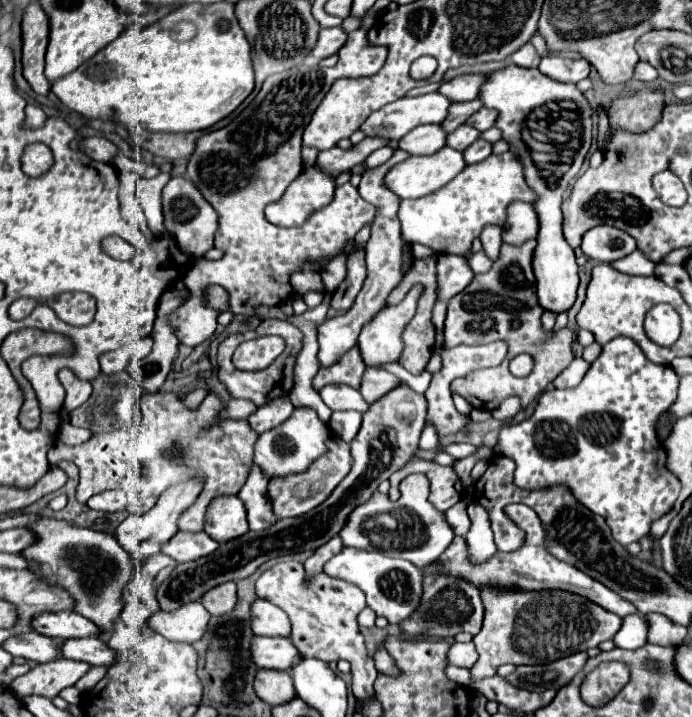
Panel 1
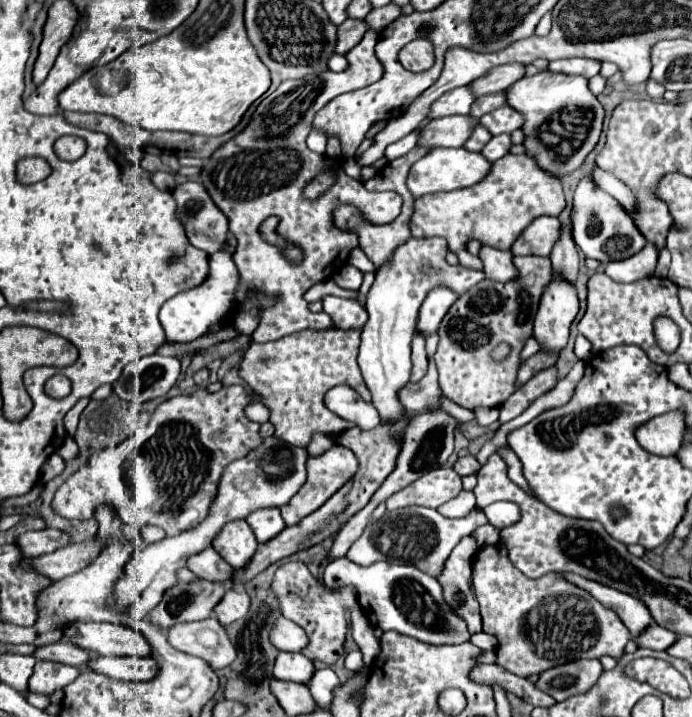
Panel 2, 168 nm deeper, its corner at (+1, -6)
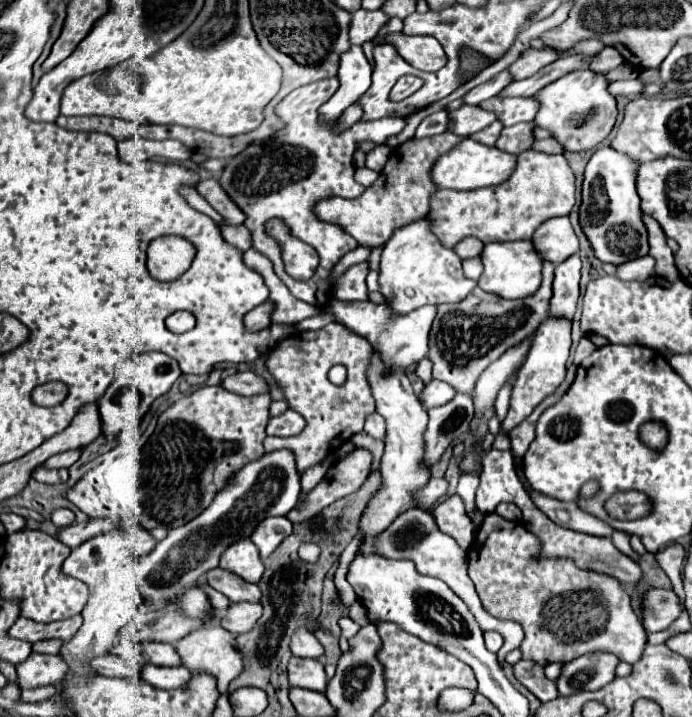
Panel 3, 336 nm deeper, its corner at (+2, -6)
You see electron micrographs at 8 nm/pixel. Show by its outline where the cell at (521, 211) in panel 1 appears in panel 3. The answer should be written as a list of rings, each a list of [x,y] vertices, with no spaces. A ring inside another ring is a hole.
[[[554,217],[550,221],[544,221],[534,231],[532,243],[538,255],[552,263],[562,263],[566,257],[578,251],[578,239],[568,217]]]

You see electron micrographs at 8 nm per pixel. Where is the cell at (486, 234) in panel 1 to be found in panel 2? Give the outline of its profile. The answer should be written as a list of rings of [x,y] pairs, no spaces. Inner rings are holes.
[[[481,247],[479,259],[485,265],[485,277],[491,281],[511,281],[517,277],[517,269],[513,265],[513,253],[501,251],[495,247]]]

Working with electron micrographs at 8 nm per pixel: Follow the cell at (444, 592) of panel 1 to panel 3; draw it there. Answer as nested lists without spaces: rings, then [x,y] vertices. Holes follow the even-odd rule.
[[[452,495],[436,505],[432,509],[432,515],[438,521],[438,527],[446,529],[446,533],[450,533],[462,549],[468,549],[474,543],[476,525],[468,519],[464,501],[458,495]]]

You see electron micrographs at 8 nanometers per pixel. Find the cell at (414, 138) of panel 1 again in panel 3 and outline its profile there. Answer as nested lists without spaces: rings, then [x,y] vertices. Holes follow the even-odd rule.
[[[462,105],[456,111],[450,111],[450,131],[458,137],[470,137],[472,133],[482,131],[496,119],[494,113],[484,111],[482,107]]]

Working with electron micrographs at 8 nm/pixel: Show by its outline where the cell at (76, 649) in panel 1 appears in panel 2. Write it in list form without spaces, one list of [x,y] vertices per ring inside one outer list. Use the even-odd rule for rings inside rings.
[[[95,655],[95,661],[91,661],[91,665],[87,665],[87,667],[91,667],[97,673],[103,673],[107,677],[123,679],[123,681],[151,681],[159,671],[159,665],[153,657],[99,657],[99,655]]]

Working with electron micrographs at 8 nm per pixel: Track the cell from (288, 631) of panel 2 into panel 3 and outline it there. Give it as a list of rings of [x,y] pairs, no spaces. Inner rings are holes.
[[[296,629],[294,637],[290,641],[290,651],[296,657],[312,657],[312,659],[316,659],[316,657],[322,655],[324,649],[322,649],[322,645],[318,643],[318,639],[310,631]]]

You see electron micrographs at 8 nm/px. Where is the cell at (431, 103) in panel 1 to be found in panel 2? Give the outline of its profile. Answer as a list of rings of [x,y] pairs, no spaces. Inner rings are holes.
[[[459,87],[451,93],[445,93],[439,101],[435,101],[435,107],[431,107],[431,117],[445,117],[451,113],[469,113],[471,111],[471,103],[475,101],[475,95],[471,91],[471,87]]]

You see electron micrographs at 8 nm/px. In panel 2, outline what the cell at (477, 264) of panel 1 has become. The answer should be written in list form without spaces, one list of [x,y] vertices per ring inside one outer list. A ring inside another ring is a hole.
[[[411,237],[393,251],[391,261],[377,269],[375,283],[367,293],[365,307],[369,321],[361,331],[359,367],[367,389],[371,391],[371,403],[379,411],[383,423],[395,423],[405,415],[397,395],[409,383],[411,339],[415,333],[419,307],[427,293],[435,287],[447,287],[453,293],[463,295],[483,279],[483,271],[473,271],[463,265],[449,265],[445,261],[445,245],[447,241],[443,241],[443,237]]]

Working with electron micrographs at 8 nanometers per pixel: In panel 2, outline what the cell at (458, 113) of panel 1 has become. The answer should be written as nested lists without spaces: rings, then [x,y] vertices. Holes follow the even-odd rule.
[[[499,91],[499,93],[493,93],[493,95],[483,95],[471,107],[471,117],[479,119],[479,117],[483,117],[483,113],[491,113],[493,109],[497,109],[505,103],[507,103],[507,91]]]

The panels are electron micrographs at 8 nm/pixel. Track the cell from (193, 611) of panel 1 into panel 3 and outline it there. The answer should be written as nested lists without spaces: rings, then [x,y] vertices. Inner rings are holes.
[[[208,623],[192,633],[188,633],[186,637],[182,637],[174,649],[178,651],[182,663],[190,669],[190,671],[206,671],[210,675],[214,675],[218,679],[218,691],[220,695],[224,695],[228,691],[228,683],[240,675],[242,671],[242,655],[238,651],[238,645],[236,645],[236,637],[222,629],[218,623]]]

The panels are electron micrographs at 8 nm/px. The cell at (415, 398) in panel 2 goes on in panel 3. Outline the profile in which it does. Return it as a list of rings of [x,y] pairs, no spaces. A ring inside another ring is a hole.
[[[432,379],[430,383],[424,385],[422,393],[420,393],[420,403],[430,409],[430,407],[436,407],[436,405],[442,405],[442,403],[448,403],[452,397],[456,395],[456,391],[446,385],[444,381],[438,381],[438,379]]]

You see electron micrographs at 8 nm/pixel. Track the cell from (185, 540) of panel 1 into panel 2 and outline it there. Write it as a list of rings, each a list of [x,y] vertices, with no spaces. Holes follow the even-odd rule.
[[[211,549],[197,553],[195,557],[191,557],[191,561],[187,561],[187,569],[191,569],[197,577],[207,579],[207,581],[229,581],[231,577],[235,577],[235,569],[231,565],[227,565],[219,553]]]

